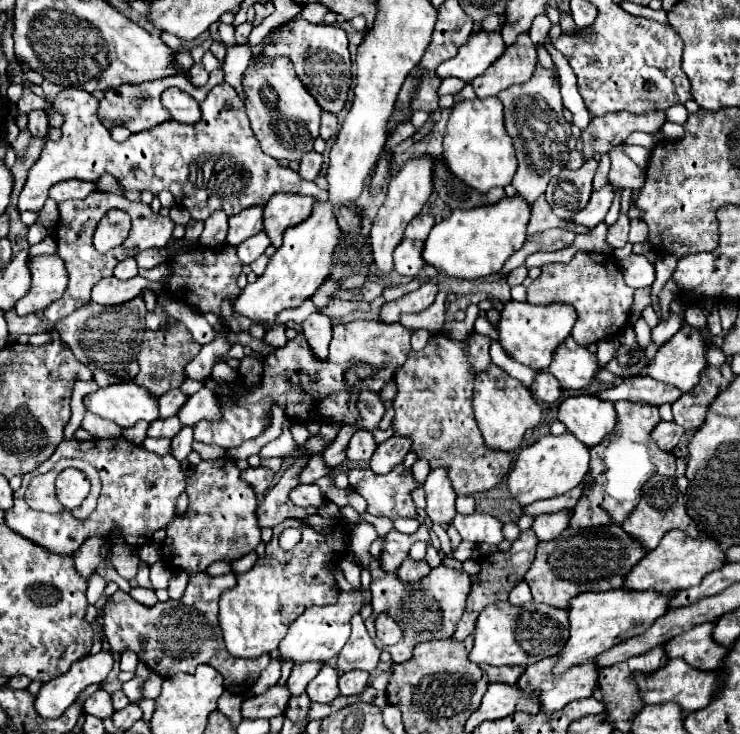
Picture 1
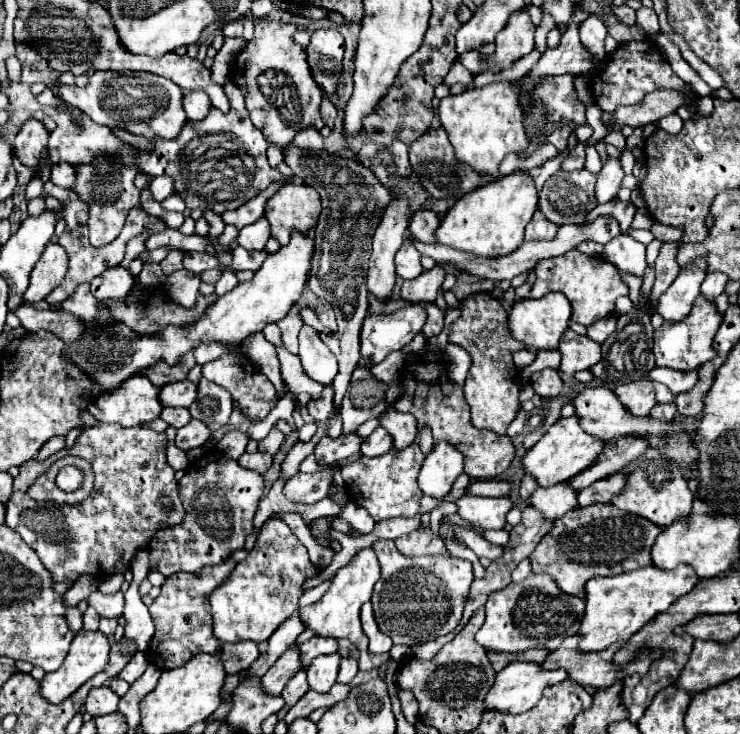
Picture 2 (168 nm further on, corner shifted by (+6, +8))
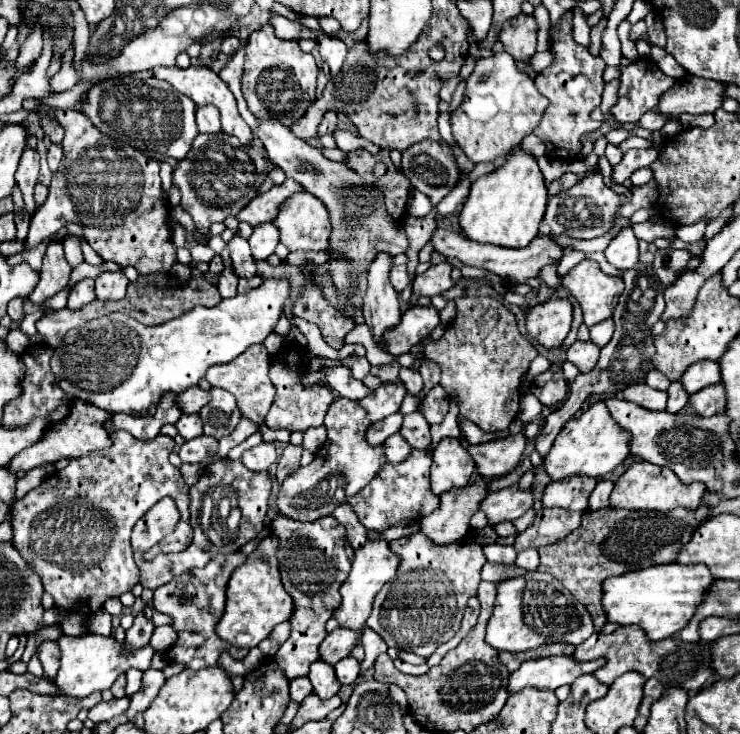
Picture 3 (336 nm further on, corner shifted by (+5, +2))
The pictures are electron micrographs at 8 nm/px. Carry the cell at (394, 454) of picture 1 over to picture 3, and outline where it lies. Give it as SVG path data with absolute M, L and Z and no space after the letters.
M413 412L407 414L403 418L403 430L401 430L403 438L409 442L411 448L417 450L425 450L431 446L431 436L429 436L429 424L423 418L421 412Z

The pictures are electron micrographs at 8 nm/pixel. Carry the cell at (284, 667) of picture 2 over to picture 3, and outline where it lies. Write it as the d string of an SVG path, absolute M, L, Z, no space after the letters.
M277 516L271 524L273 536L279 540L279 572L287 594L293 598L293 614L289 618L291 636L275 654L275 662L283 668L289 680L309 674L309 666L319 660L319 644L325 640L325 624L341 604L339 588L351 570L353 548L341 526L333 516L323 516L317 522L295 522Z

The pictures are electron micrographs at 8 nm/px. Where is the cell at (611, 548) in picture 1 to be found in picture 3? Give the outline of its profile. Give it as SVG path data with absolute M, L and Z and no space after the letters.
M699 506L695 512L689 508L675 508L669 512L655 510L587 510L579 530L563 538L561 542L547 544L539 550L541 564L539 572L549 572L571 594L587 608L593 616L593 624L601 630L607 624L607 614L601 604L603 580L615 574L625 574L631 570L641 570L653 564L675 562L681 548L691 540L697 526L701 526L711 516L709 506Z

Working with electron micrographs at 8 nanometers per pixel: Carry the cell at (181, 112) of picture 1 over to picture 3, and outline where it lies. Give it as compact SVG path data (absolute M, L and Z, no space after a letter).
M215 106L197 108L197 126L201 134L219 134L221 132L219 110L215 110Z

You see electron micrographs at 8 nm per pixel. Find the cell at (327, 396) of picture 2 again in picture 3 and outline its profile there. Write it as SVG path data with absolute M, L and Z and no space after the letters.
M335 400L325 416L327 442L315 454L315 460L289 474L277 494L277 508L283 516L299 522L315 522L329 516L339 504L347 502L353 494L363 490L371 478L387 464L383 446L371 446L365 440L365 432L371 426L365 408L353 400Z

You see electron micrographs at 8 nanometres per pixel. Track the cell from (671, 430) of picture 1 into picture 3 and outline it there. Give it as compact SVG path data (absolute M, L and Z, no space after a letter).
M677 380L677 382L671 382L671 386L669 386L669 390L667 390L667 394L669 394L669 400L667 400L667 412L679 412L685 404L687 404L687 400L689 400L689 394L685 392L685 388L683 388L683 384Z

